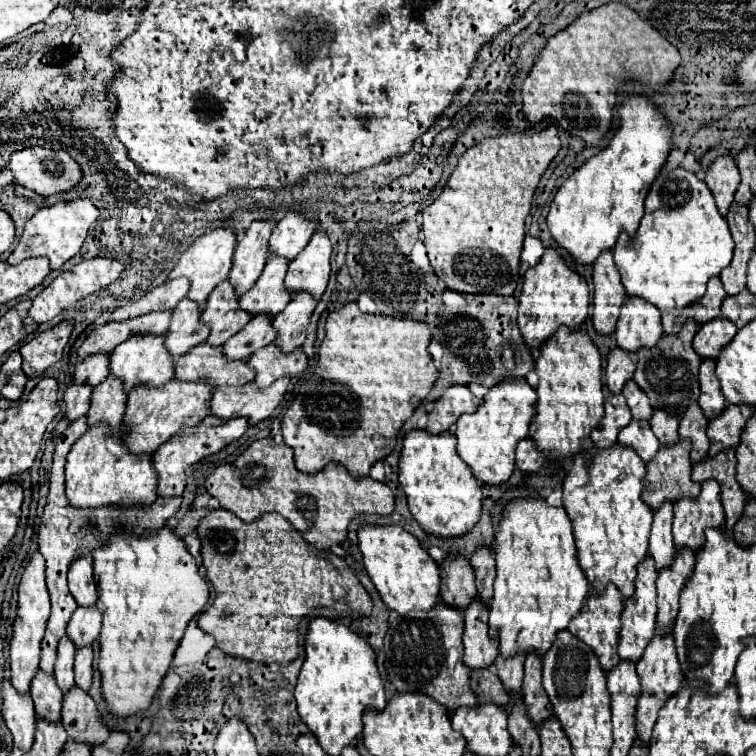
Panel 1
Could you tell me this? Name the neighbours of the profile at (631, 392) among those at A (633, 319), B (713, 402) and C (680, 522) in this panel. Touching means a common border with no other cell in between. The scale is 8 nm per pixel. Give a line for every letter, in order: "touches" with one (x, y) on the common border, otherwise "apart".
A: apart
B: apart
C: apart

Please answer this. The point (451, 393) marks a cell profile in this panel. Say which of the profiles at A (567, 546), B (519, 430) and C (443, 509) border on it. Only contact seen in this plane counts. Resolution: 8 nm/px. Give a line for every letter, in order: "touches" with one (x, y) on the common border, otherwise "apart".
A: apart
B: touches (464, 413)
C: touches (438, 433)

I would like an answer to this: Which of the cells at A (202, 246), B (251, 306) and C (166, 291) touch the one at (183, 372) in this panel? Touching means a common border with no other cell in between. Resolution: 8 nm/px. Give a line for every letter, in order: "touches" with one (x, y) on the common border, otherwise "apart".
A: apart
B: apart
C: apart

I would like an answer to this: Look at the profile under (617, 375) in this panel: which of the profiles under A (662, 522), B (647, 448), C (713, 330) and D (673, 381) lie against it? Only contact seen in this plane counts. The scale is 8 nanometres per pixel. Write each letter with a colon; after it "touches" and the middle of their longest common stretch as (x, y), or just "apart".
A: apart
B: apart
C: apart
D: touches (635, 365)

